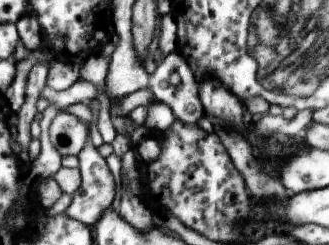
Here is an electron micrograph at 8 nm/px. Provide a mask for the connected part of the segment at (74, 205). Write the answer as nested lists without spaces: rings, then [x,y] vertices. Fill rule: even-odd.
[[[90,139],[85,141],[76,158],[79,162],[80,187],[73,191],[71,203],[62,213],[91,228],[99,221],[101,213],[110,208],[109,204],[115,197],[115,184],[105,160],[91,145]]]

